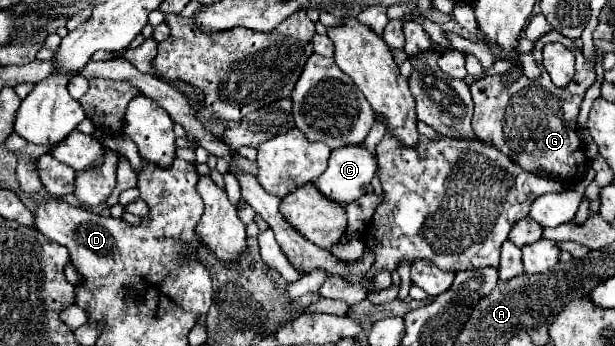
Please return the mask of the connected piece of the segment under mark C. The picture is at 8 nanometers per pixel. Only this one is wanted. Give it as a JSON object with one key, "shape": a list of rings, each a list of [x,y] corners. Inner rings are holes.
{"shape":[[[363,144],[341,146],[331,152],[327,170],[315,180],[315,186],[331,200],[349,204],[365,194],[377,172],[377,158]]]}

